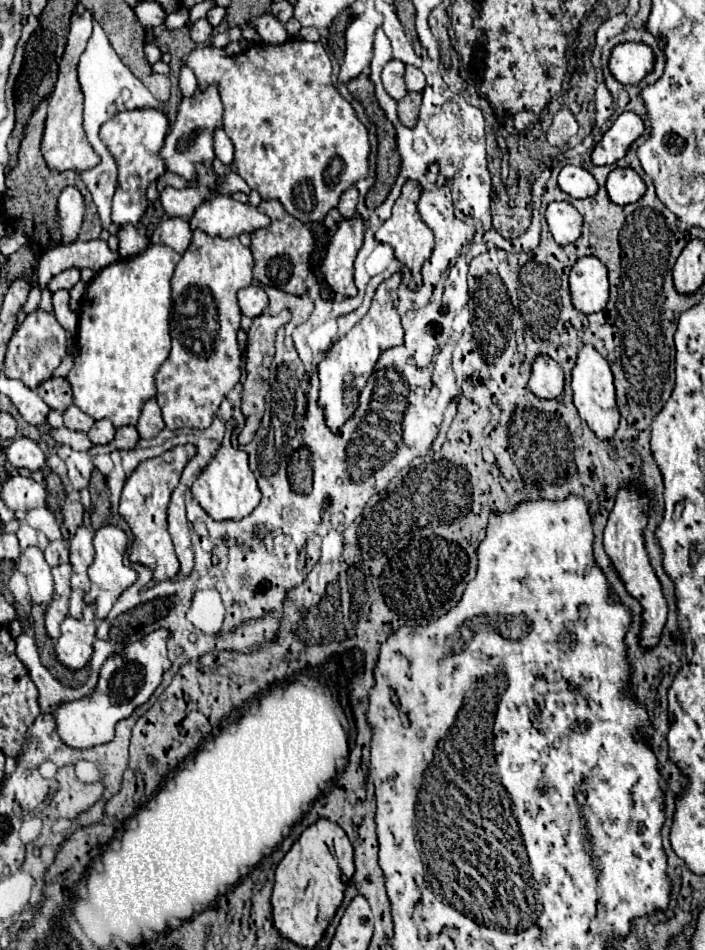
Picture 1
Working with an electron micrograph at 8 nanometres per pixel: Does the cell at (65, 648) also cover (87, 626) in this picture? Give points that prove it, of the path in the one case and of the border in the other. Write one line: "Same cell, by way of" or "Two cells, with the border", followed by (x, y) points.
Same cell, by way of (74, 636)

